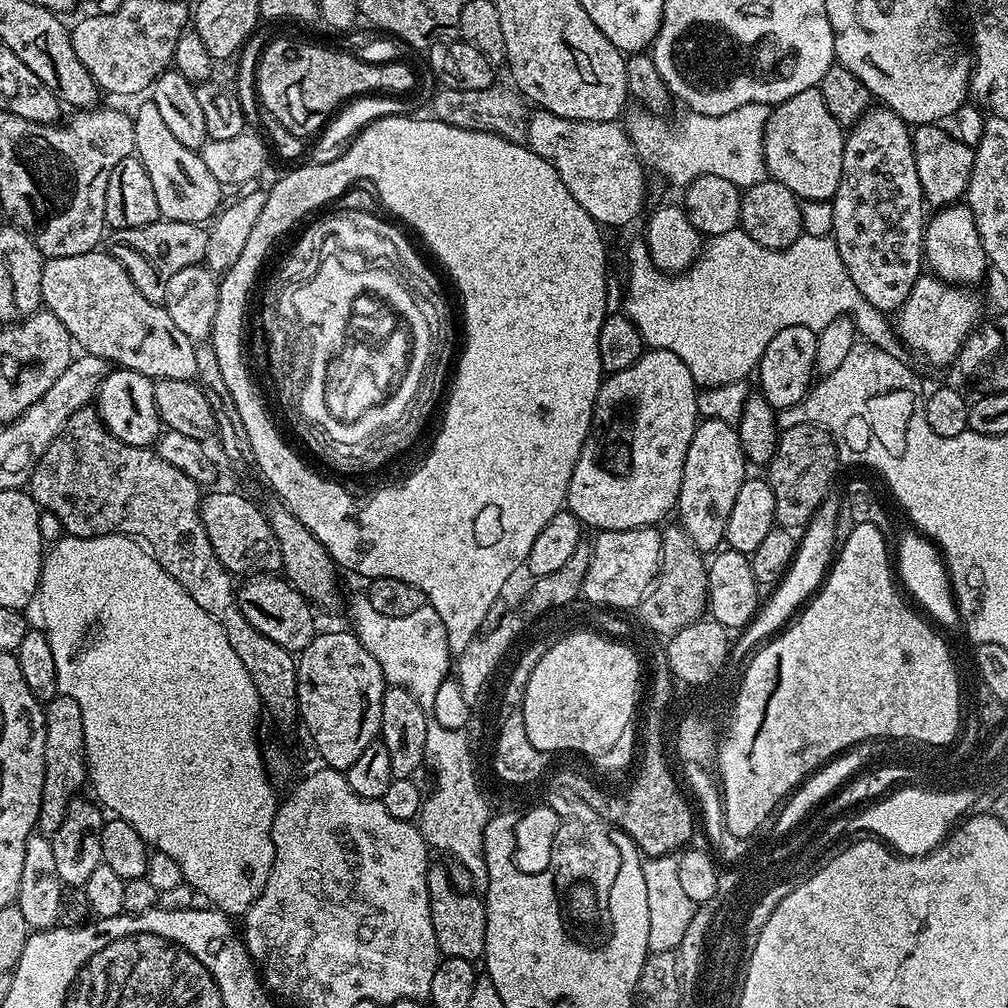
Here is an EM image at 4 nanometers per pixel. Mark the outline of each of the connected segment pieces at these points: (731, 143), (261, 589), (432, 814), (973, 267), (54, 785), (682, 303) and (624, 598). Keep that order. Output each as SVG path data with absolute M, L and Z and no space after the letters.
M747 104L738 106L730 114L721 116L693 115L692 128L684 128L676 136L676 144L648 144L649 113L639 110L626 120L629 136L636 147L636 154L645 165L656 164L656 168L672 184L687 186L694 178L714 174L741 186L769 179L764 161L764 131L768 121L769 105Z
M258 572L245 580L248 581L244 585L239 585L236 601L254 630L262 630L270 642L278 642L278 646L293 654L298 654L318 635L313 605L283 575Z
M429 723L424 755L427 763L432 763L436 785L423 801L418 827L431 849L448 852L472 874L471 891L475 895L484 896L489 890L489 871L486 870L483 835L488 825L490 809L480 793L482 784L478 779L477 766L475 768L472 765L467 734L464 730L444 729L438 723Z
M957 202L949 204L931 213L924 230L924 260L930 267L931 275L943 280L945 284L959 284L961 286L976 286L984 276L984 271L989 271L988 255L982 246L982 238L976 229L974 214L968 209L967 203Z
M56 695L47 701L44 709L46 718L46 754L44 755L44 785L38 828L41 833L51 834L62 826L68 812L68 804L86 784L86 761L84 759L84 724L78 710L78 702L69 696Z
M735 228L711 237L701 247L694 263L675 274L662 272L652 264L643 239L636 238L628 248L628 289L624 292L623 311L634 322L638 334L642 334L645 345L678 354L701 389L747 381L748 375L759 369L762 354L779 331L789 326L820 331L834 318L854 311L861 302L860 291L842 262L836 241L829 235L804 232L790 246L772 249L758 246L743 228Z
M655 527L596 532L592 541L590 570L586 570L583 599L601 609L635 609L660 574L662 535Z

